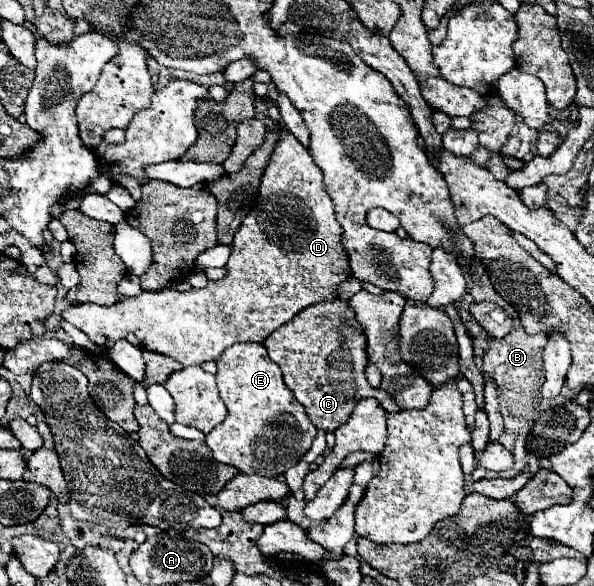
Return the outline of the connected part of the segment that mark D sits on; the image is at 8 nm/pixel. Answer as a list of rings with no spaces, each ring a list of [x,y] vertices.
[[[275,128],[277,134],[279,134],[279,144],[269,160],[269,166],[261,178],[261,188],[259,188],[259,198],[257,198],[257,206],[251,210],[251,214],[243,220],[241,228],[237,230],[235,234],[235,240],[231,244],[231,258],[227,262],[227,276],[219,282],[213,282],[201,290],[195,290],[191,288],[189,292],[175,292],[171,288],[165,288],[165,290],[157,290],[157,292],[141,292],[139,296],[131,296],[131,298],[123,298],[119,302],[115,302],[113,306],[97,306],[97,304],[73,304],[69,306],[67,310],[63,310],[65,314],[65,320],[69,324],[73,324],[75,328],[79,328],[81,332],[85,332],[89,336],[89,340],[93,344],[97,344],[99,348],[109,348],[113,346],[117,340],[123,340],[129,332],[137,336],[139,344],[145,348],[145,350],[151,350],[151,352],[157,352],[157,354],[165,354],[169,358],[175,358],[177,362],[181,362],[183,366],[199,366],[207,360],[217,360],[217,356],[223,354],[223,350],[231,344],[237,344],[237,342],[263,342],[273,330],[277,330],[279,326],[283,326],[285,322],[289,322],[299,310],[311,306],[311,304],[319,304],[319,302],[331,302],[337,298],[337,288],[341,282],[345,282],[347,278],[351,278],[351,266],[349,266],[349,256],[341,244],[341,226],[339,222],[335,220],[335,210],[333,210],[333,202],[325,190],[325,184],[323,184],[323,174],[319,170],[319,166],[313,162],[309,150],[305,146],[301,146],[291,132],[285,132],[285,130],[279,130]]]

